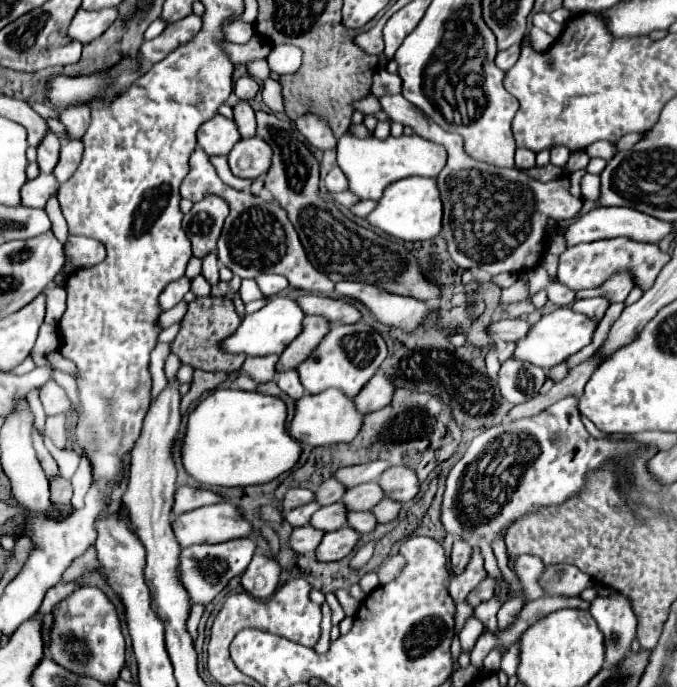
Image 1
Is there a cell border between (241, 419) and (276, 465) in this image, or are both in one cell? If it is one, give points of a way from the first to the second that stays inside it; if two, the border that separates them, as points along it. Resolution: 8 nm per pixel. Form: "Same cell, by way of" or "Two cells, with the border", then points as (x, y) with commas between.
Same cell, by way of (262, 439)

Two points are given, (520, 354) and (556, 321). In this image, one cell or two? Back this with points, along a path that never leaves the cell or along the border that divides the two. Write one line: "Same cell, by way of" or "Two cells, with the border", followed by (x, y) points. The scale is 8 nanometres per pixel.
Same cell, by way of (542, 344)

